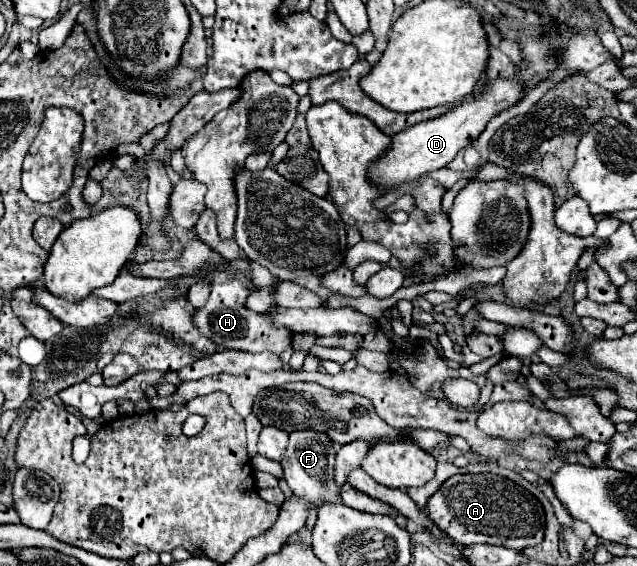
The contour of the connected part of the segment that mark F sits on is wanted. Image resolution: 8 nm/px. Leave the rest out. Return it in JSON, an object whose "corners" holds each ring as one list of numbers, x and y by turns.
{"corners":[[301,430,301,432,289,434,289,446,287,446,287,454,283,456,281,466,293,494,299,496,309,506,307,522,305,522,307,530,315,528,321,506,341,502,341,488,335,484,335,474,333,474,335,452,337,452,337,446,329,442,327,434,319,434,315,430]]}

